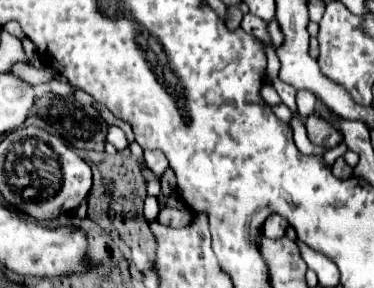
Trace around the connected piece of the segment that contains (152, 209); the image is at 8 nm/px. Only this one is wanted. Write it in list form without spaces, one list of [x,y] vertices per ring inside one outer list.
[[[147,196],[144,200],[143,217],[148,222],[153,222],[157,219],[159,213],[159,204],[156,197]]]

